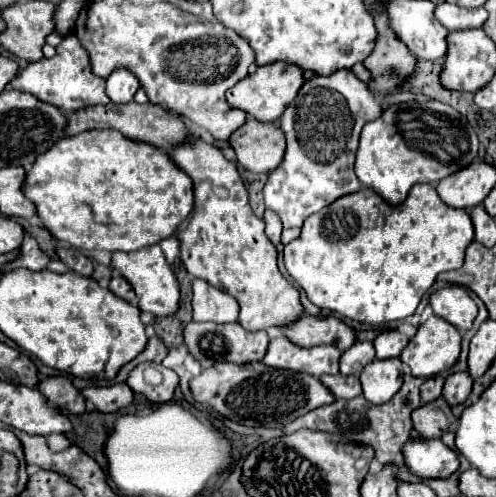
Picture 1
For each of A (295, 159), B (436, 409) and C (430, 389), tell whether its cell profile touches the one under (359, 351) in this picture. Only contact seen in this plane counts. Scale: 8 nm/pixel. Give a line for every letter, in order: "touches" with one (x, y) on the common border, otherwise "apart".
A: apart
B: apart
C: apart

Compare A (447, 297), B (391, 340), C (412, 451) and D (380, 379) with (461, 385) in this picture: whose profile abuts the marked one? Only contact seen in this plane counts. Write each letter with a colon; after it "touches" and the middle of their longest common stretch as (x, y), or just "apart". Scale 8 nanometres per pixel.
A: apart
B: apart
C: apart
D: apart

